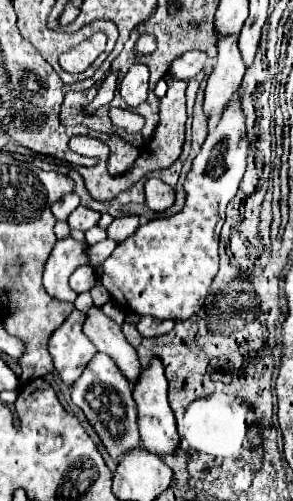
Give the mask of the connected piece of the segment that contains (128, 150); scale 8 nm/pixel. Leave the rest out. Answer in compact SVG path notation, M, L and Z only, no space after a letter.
M88 133L92 137L100 137L100 141L104 141L110 147L110 157L108 157L108 173L110 175L122 175L126 173L134 161L140 155L140 149L134 147L132 143L116 137L116 135L100 135L100 133Z

